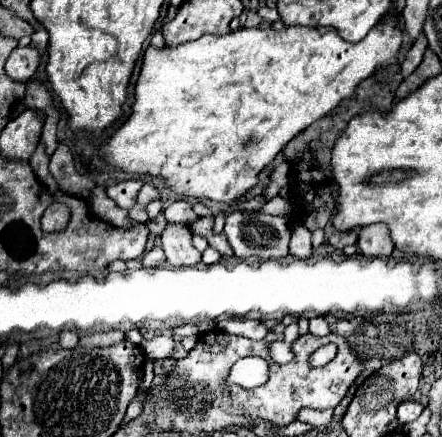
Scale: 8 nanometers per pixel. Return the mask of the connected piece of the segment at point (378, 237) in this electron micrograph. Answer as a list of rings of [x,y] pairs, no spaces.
[[[372,224],[372,226],[366,226],[364,230],[360,230],[358,246],[364,252],[364,256],[368,256],[368,258],[390,256],[394,250],[388,228],[382,224]]]

